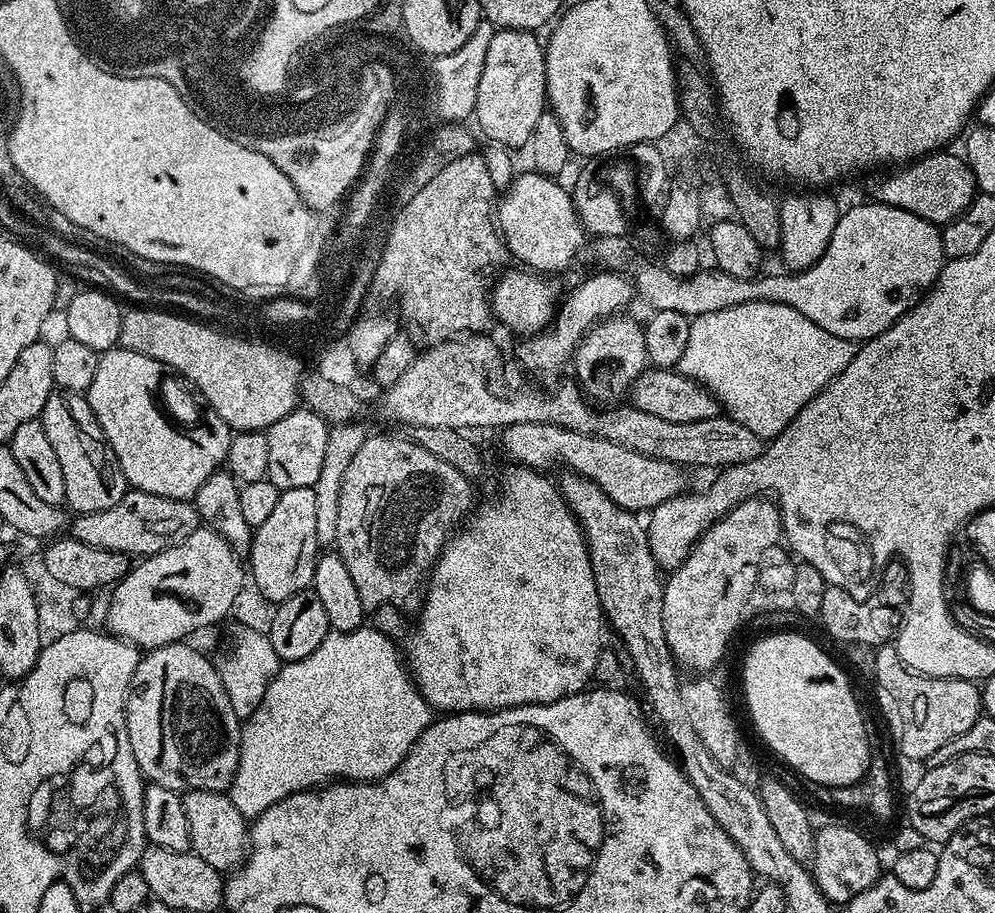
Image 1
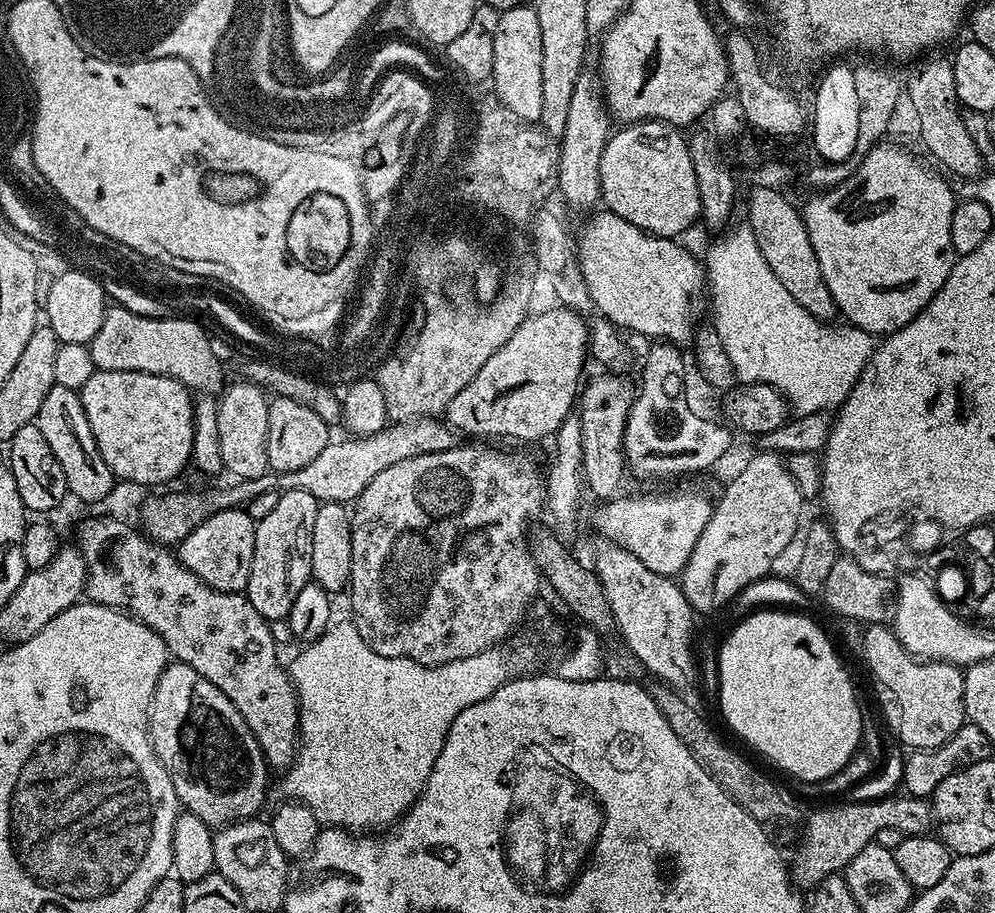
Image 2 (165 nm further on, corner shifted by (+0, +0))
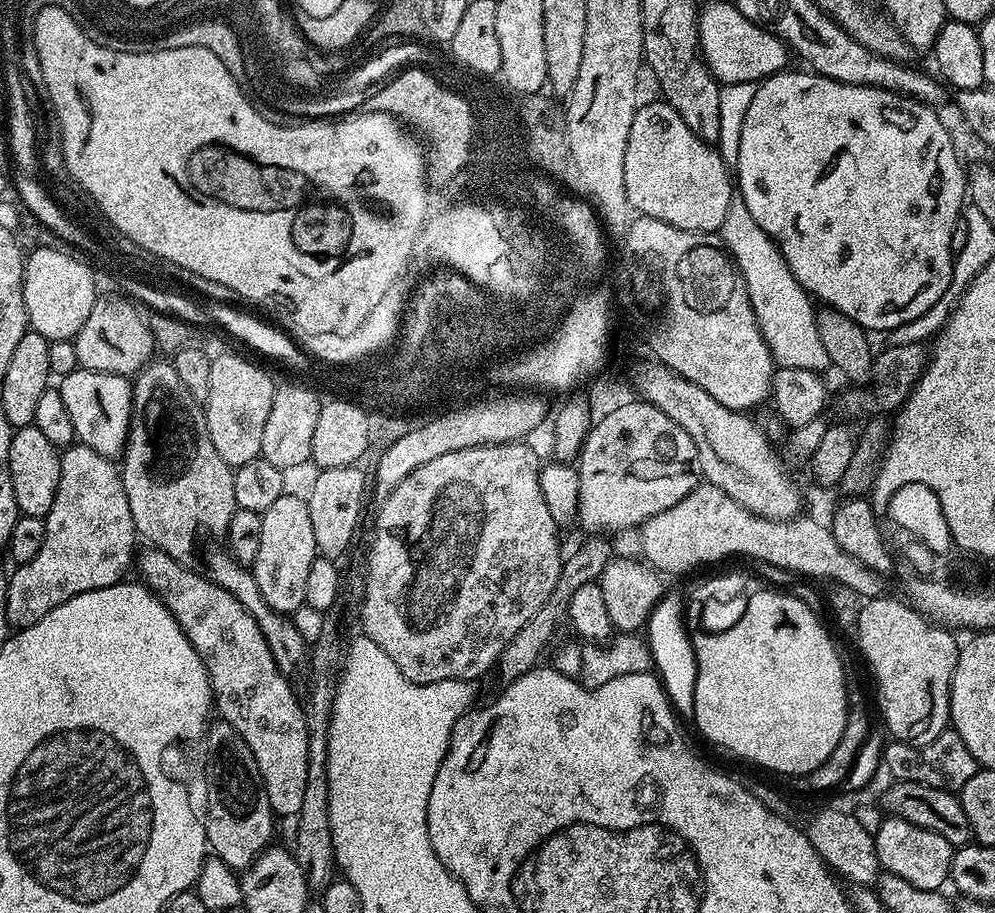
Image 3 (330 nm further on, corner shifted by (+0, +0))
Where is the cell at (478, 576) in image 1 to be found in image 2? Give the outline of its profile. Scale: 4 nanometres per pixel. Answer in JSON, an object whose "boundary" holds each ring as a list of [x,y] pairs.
{"boundary":[[[668,492],[665,496],[640,496],[637,500],[624,494],[602,507],[600,532],[605,541],[642,554],[650,570],[676,578],[683,572],[706,522],[710,522],[713,507],[713,501],[700,492]]]}

